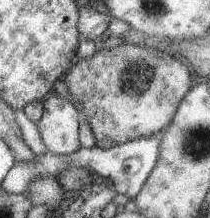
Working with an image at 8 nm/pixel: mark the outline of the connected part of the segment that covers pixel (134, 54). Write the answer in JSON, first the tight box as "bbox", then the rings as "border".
{"bbox":[64,43,193,149],"border":[[[135,43],[99,49],[90,59],[78,60],[64,80],[83,109],[97,145],[104,149],[153,137],[172,125],[179,105],[193,89],[193,73],[183,61],[169,51]]]}

